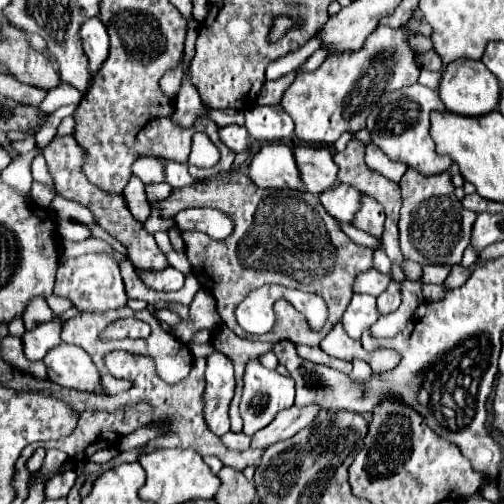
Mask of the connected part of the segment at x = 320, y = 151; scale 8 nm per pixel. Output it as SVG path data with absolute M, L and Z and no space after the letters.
M294 147L294 157L306 185L306 191L312 195L320 195L324 191L334 189L338 179L338 165L332 159L332 153L326 147Z

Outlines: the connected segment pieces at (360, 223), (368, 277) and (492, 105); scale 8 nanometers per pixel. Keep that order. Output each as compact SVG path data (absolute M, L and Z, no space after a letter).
M362 195L362 207L352 223L354 227L370 233L372 237L376 237L382 243L382 225L384 225L384 211L382 207L370 199L368 195Z
M364 271L356 277L354 283L355 294L368 294L374 297L379 296L390 283L390 275L382 275L378 271Z
M460 59L460 61L448 63L442 69L442 81L440 81L440 91L438 93L440 93L440 99L450 113L464 115L464 117L482 117L482 115L498 109L500 83L486 69L486 65L482 65L480 61Z

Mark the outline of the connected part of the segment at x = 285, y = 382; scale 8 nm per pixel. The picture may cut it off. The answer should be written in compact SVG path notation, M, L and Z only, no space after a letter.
M250 361L246 365L244 375L244 391L240 401L240 417L244 419L244 433L256 433L258 429L272 423L274 415L286 407L294 405L294 381L278 371L270 371L262 367L258 361Z

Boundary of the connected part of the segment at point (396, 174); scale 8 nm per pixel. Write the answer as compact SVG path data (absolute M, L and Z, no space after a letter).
M372 143L366 147L366 165L368 165L372 171L378 171L378 173L384 175L384 177L390 177L392 181L402 179L404 171L408 169L406 163L392 161L386 153L378 151L378 147L374 147Z

